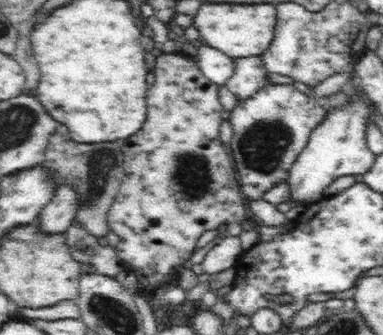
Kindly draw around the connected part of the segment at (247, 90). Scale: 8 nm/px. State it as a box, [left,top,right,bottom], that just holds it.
[225,57,270,100]

